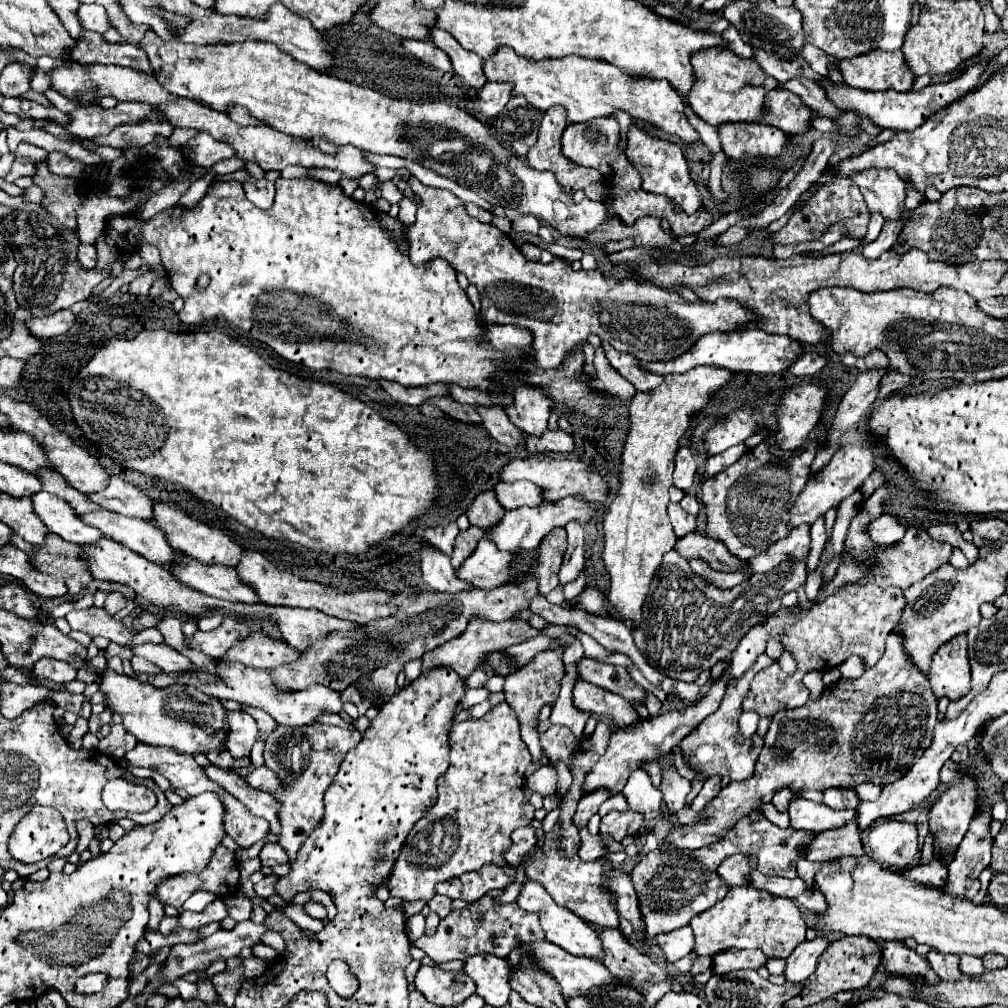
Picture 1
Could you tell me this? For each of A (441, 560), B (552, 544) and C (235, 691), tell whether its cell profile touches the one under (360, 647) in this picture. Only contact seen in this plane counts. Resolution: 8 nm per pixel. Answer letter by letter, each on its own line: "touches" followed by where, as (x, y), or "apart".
A: touches (451, 592)
B: touches (536, 581)
C: touches (299, 690)

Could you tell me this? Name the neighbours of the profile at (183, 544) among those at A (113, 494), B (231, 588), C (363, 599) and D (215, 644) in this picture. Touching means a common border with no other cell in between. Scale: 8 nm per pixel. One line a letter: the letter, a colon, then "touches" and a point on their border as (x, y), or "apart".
A: touches (153, 511)
B: touches (206, 563)
C: touches (241, 558)
D: apart

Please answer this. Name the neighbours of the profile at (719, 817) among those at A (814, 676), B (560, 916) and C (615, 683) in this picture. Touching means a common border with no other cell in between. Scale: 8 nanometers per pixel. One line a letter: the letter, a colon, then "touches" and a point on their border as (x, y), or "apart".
A: touches (818, 698)
B: apart
C: apart

